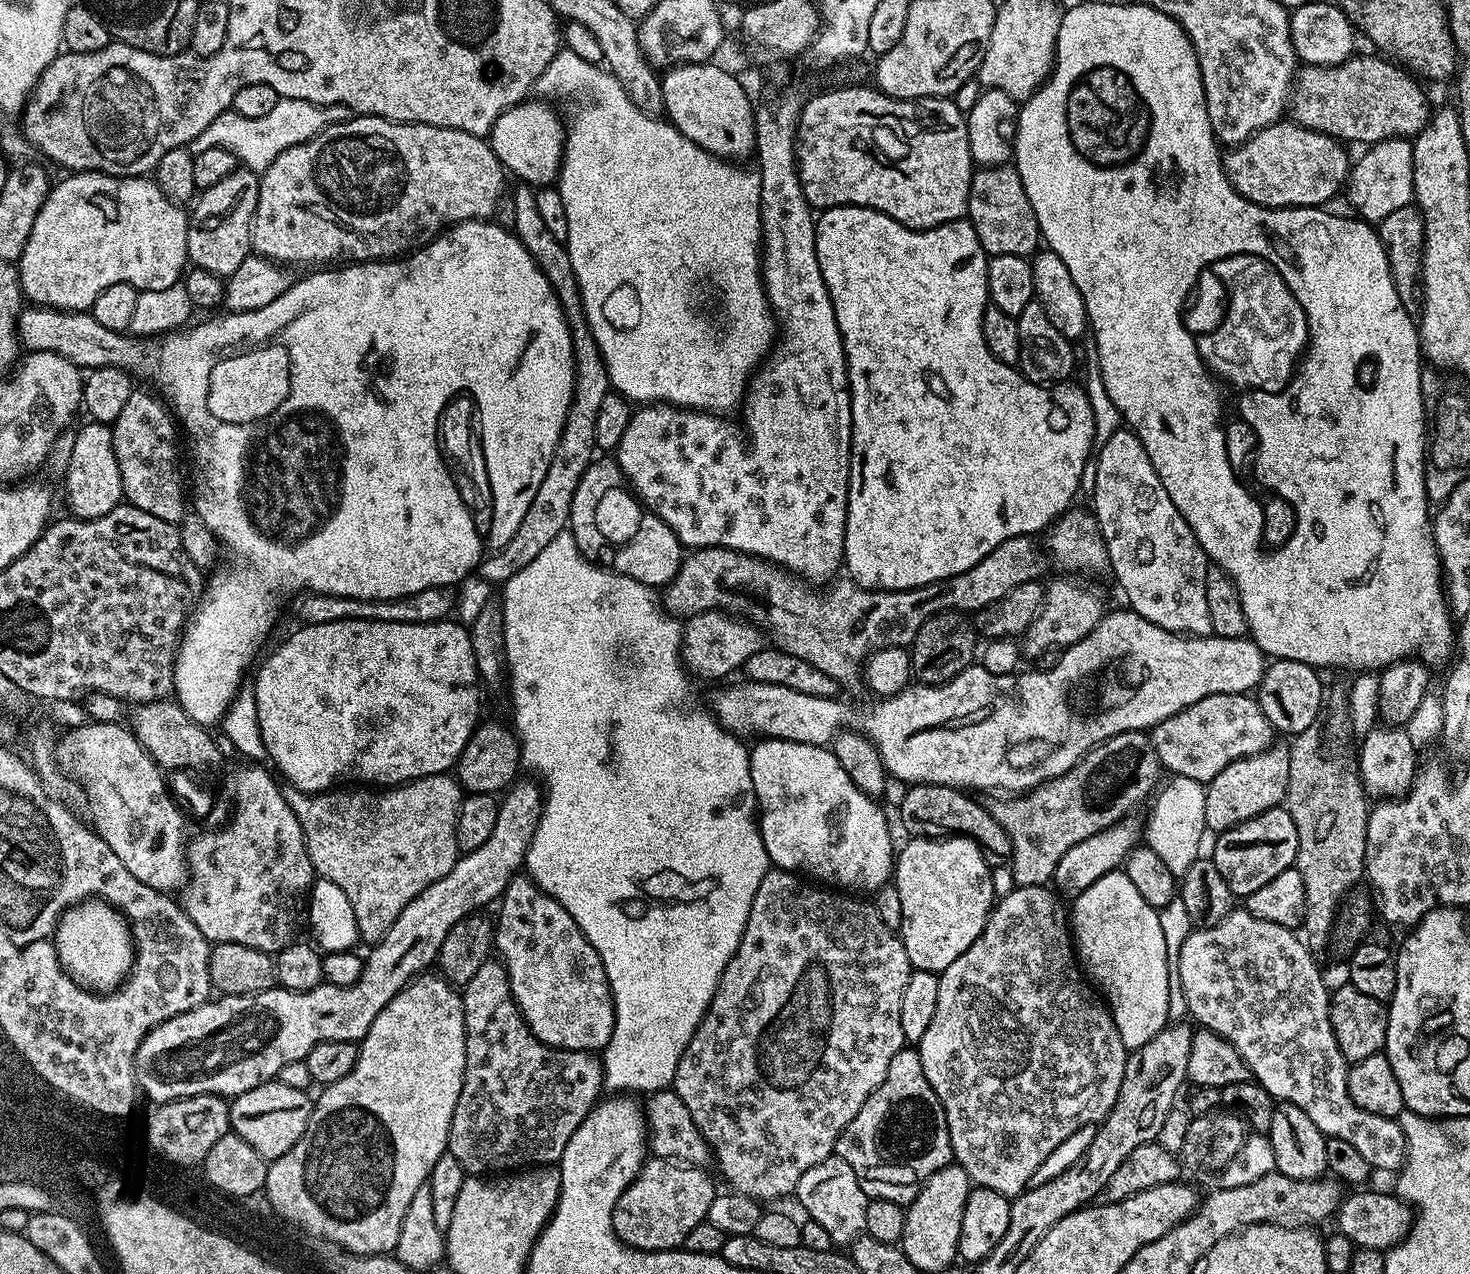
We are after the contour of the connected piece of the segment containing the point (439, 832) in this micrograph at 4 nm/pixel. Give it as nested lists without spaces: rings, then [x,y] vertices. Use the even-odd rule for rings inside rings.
[[[441,774],[439,776],[423,776],[417,780],[409,780],[406,784],[385,787],[383,790],[340,791],[329,790],[313,794],[292,790],[287,793],[288,805],[290,810],[294,810],[294,814],[304,831],[304,841],[306,842],[306,850],[310,854],[313,873],[321,880],[334,882],[334,886],[338,886],[344,891],[350,906],[354,909],[354,919],[358,922],[360,940],[363,943],[366,942],[365,945],[371,946],[384,937],[386,930],[390,930],[390,926],[394,926],[394,918],[398,918],[398,914],[402,914],[402,910],[406,910],[406,906],[410,906],[410,902],[414,902],[414,898],[418,898],[418,894],[422,894],[422,890],[426,890],[431,884],[438,882],[438,878],[446,878],[446,874],[450,874],[450,870],[455,866],[458,859],[456,819],[460,809],[462,789],[455,775]]]

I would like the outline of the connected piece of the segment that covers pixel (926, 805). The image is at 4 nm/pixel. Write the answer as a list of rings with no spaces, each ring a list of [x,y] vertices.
[[[913,784],[907,789],[898,805],[900,824],[912,838],[943,838],[946,836],[964,836],[973,840],[980,847],[982,858],[989,868],[999,870],[1012,858],[1012,839],[1006,830],[994,818],[987,807],[984,808],[975,800],[975,795],[967,791],[942,786],[941,784]]]

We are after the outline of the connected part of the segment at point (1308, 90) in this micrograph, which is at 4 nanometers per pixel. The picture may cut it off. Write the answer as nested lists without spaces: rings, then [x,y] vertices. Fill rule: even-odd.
[[[1353,55],[1334,67],[1301,67],[1293,83],[1291,119],[1303,128],[1326,133],[1346,144],[1352,142],[1371,146],[1388,138],[1414,138],[1431,121],[1432,108],[1428,106],[1423,90],[1408,76],[1410,74],[1407,71],[1404,73],[1396,68],[1398,66],[1395,63],[1392,65],[1386,61],[1389,59],[1379,55],[1360,55]]]

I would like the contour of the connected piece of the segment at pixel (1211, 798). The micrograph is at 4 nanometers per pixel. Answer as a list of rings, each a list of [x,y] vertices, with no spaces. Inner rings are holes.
[[[1273,746],[1258,754],[1250,754],[1250,758],[1238,758],[1238,762],[1230,762],[1222,774],[1208,781],[1204,790],[1204,806],[1202,809],[1202,824],[1212,834],[1219,834],[1262,814],[1266,810],[1277,807],[1284,800],[1284,795],[1290,782],[1290,754],[1288,748]]]

